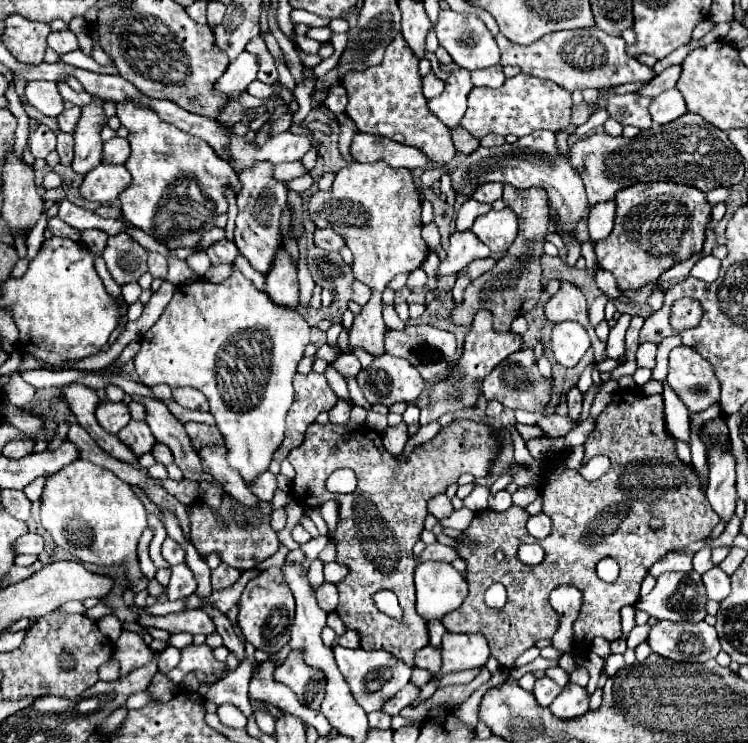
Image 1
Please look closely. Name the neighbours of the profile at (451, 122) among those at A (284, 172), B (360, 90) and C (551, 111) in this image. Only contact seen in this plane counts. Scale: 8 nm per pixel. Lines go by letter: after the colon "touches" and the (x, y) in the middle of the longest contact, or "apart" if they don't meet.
A: apart
B: touches (437, 117)
C: touches (466, 108)

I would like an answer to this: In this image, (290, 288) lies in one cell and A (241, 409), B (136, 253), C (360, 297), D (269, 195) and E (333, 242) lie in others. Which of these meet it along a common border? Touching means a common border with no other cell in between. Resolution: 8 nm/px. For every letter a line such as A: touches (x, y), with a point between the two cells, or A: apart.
A: touches (277, 303)
B: apart
C: apart
D: touches (274, 259)
E: apart

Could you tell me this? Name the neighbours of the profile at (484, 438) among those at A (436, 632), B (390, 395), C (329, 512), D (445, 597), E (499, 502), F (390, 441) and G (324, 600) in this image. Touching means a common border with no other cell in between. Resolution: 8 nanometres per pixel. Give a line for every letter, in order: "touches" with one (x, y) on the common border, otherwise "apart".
A: touches (428, 632)
B: apart
C: touches (338, 515)
D: touches (415, 595)
E: apart
F: touches (386, 449)
G: touches (337, 596)

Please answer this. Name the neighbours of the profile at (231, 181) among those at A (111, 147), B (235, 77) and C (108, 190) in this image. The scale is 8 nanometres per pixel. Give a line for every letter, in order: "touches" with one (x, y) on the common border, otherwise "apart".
A: touches (129, 150)
B: apart
C: touches (128, 184)

